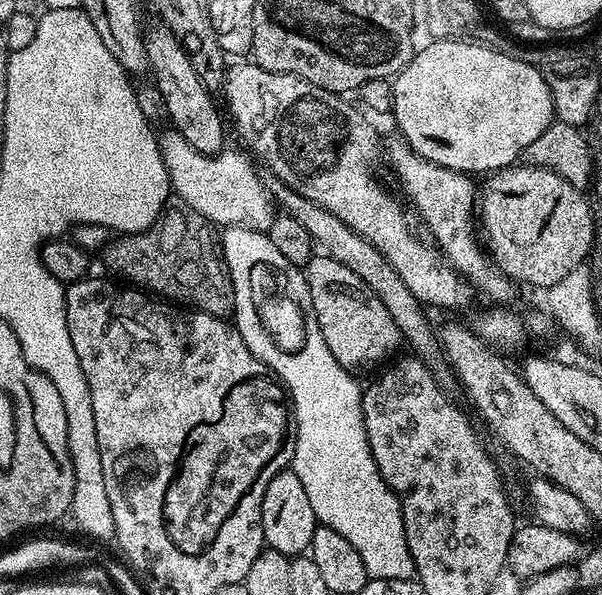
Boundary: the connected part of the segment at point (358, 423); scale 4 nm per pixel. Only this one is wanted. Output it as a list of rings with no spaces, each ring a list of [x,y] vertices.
[[[227,226],[220,231],[219,245],[223,251],[225,267],[229,270],[229,281],[233,283],[235,300],[239,304],[231,315],[235,328],[239,336],[243,336],[247,348],[251,348],[251,352],[258,360],[269,365],[270,370],[284,382],[286,390],[289,391],[295,419],[295,434],[297,430],[297,443],[293,446],[291,468],[299,476],[303,489],[307,491],[307,500],[311,500],[311,508],[318,523],[339,532],[349,541],[351,548],[355,548],[355,552],[359,552],[359,557],[363,559],[363,568],[367,568],[370,578],[413,578],[415,574],[413,557],[405,539],[401,502],[397,498],[397,493],[383,480],[371,456],[365,431],[365,417],[361,411],[363,390],[360,385],[357,387],[358,379],[344,370],[338,360],[335,360],[335,356],[327,346],[327,341],[323,338],[323,333],[315,322],[307,326],[310,328],[309,341],[302,359],[285,359],[285,355],[276,355],[272,342],[265,339],[265,334],[258,325],[254,310],[244,305],[251,292],[251,276],[257,266],[271,262],[285,262],[282,253],[269,239],[268,233],[248,230],[243,226]]]

